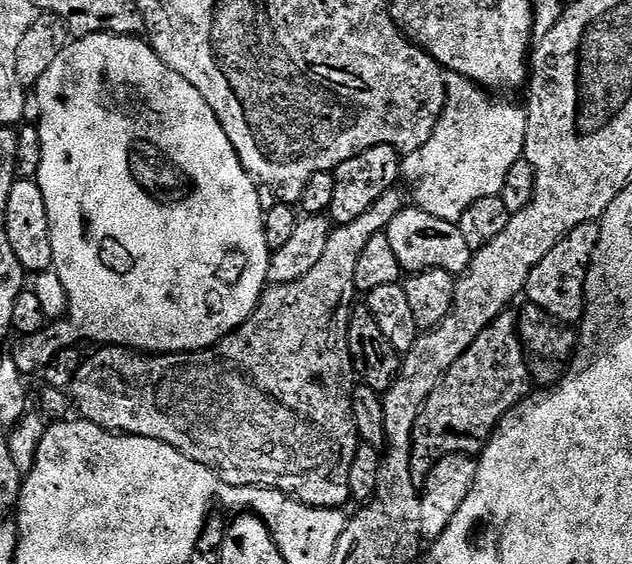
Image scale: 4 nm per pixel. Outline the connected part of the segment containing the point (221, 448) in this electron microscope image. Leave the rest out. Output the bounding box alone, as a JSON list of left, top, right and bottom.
[70,189,404,509]

